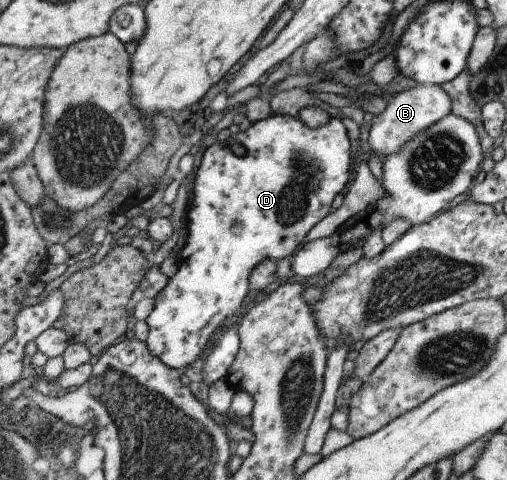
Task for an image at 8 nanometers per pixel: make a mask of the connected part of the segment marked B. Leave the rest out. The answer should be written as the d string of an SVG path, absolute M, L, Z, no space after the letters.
M418 84L407 90L400 91L386 99L385 108L373 116L369 137L368 151L364 159L369 159L371 153L381 156L382 163L393 153L397 153L413 135L437 123L439 119L451 114L451 101L447 93L437 84Z

